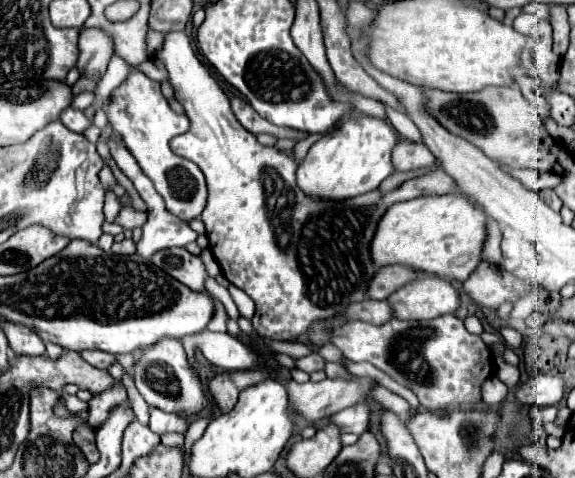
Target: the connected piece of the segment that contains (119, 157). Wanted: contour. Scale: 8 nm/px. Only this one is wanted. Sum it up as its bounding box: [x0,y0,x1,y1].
[107,138,197,258]

